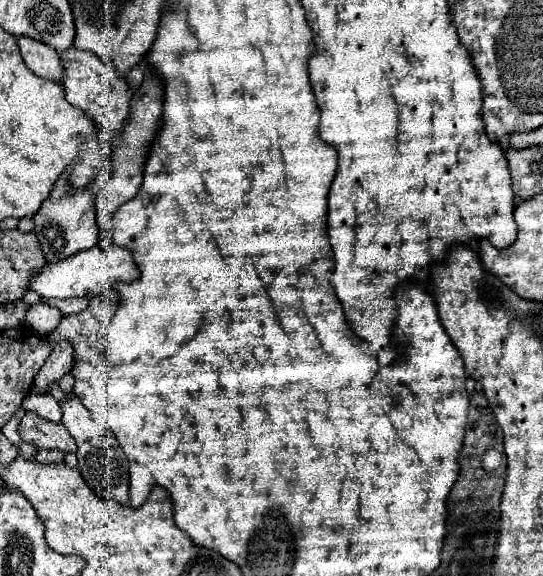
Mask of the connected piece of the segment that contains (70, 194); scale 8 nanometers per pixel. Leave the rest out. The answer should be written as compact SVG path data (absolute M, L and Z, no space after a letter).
M69 173L61 175L61 179L55 183L51 197L35 213L33 223L35 223L33 233L41 243L41 249L47 261L65 259L77 251L97 245L99 241L99 231L95 225L95 195L91 193L89 187L83 187L83 189L73 187L69 181Z

